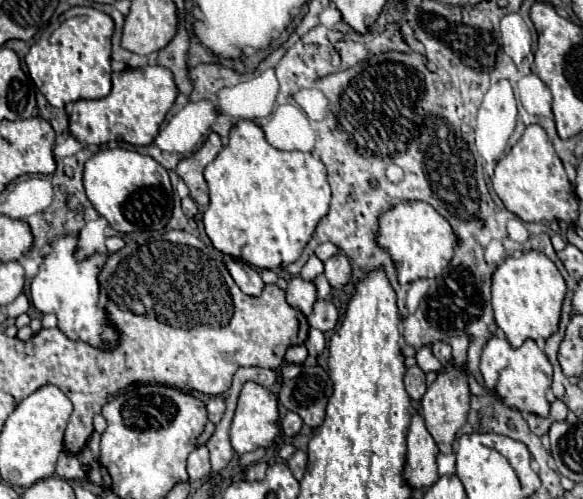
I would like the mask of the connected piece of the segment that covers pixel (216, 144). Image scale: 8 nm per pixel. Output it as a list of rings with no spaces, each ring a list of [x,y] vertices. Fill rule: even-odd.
[[[211,132],[209,138],[205,140],[205,144],[197,152],[193,152],[189,158],[179,160],[179,164],[177,164],[177,174],[185,180],[185,184],[189,188],[189,196],[193,198],[193,202],[197,206],[209,204],[209,190],[207,190],[207,182],[203,178],[203,170],[219,154],[221,148],[223,148],[223,144],[221,144],[219,134]]]

